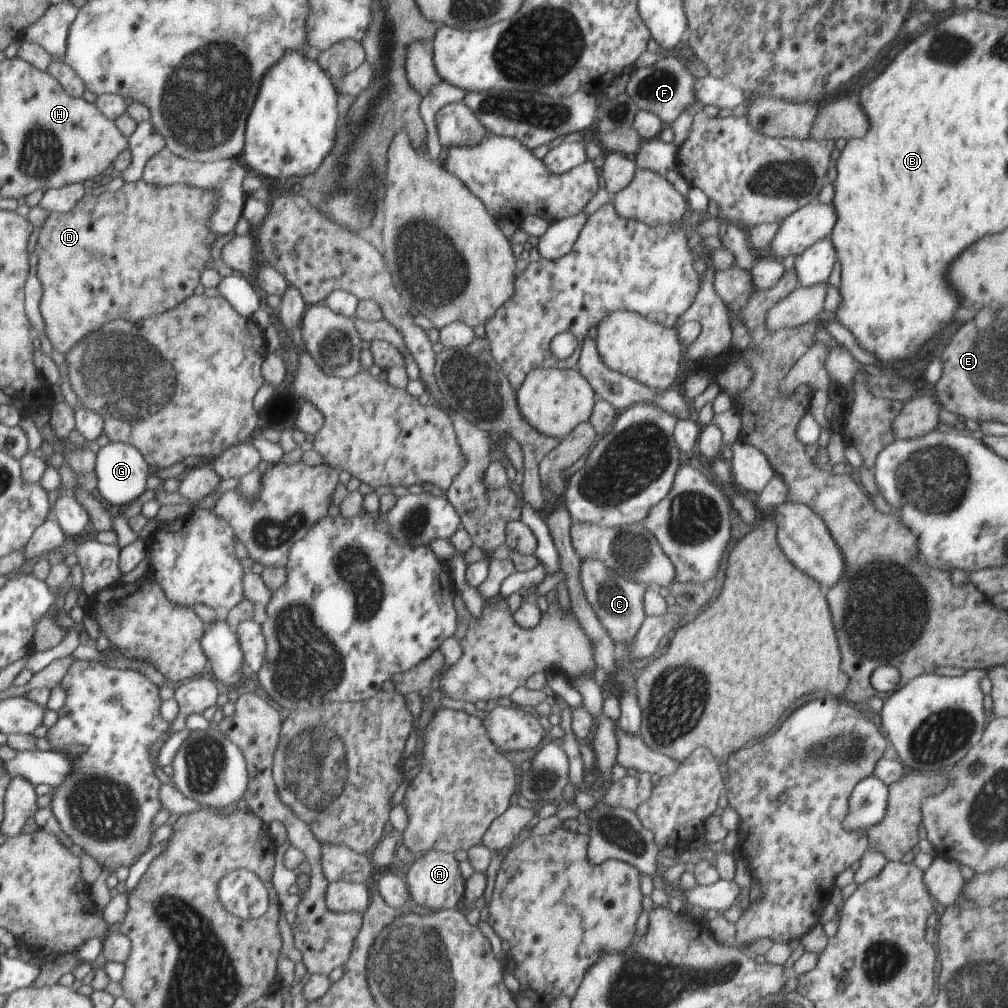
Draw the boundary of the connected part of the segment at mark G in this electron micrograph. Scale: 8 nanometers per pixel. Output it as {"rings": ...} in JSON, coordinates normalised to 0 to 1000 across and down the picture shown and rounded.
{"rings":[[[110,438],[105,442],[101,442],[95,449],[95,459],[93,469],[97,474],[97,494],[103,495],[109,500],[127,500],[135,496],[143,486],[145,486],[145,476],[147,476],[146,456],[141,454],[139,446],[129,439],[121,438]]]}

